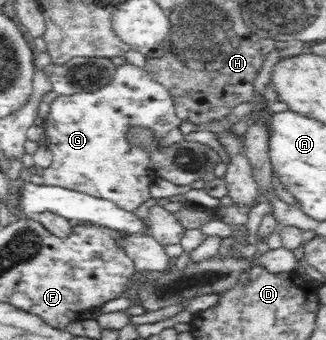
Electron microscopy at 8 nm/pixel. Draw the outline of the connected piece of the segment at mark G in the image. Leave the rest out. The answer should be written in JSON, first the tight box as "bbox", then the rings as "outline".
{"bbox":[43,64,182,212],"outline":[[[124,64],[118,66],[114,79],[96,92],[80,92],[72,96],[59,95],[50,104],[48,115],[43,127],[45,130],[45,148],[52,152],[52,164],[43,169],[44,184],[57,186],[104,200],[109,200],[118,207],[137,212],[139,204],[150,198],[150,184],[155,174],[150,170],[151,154],[141,146],[135,146],[128,141],[127,132],[130,128],[143,126],[152,130],[154,141],[162,141],[172,130],[178,129],[182,120],[178,118],[172,94],[145,70]]]}

